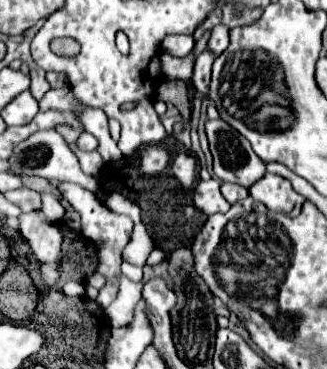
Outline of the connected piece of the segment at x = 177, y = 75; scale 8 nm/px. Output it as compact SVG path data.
M194 48L185 58L176 58L162 52L160 54L162 74L172 79L180 79L192 87L192 74L195 64Z

